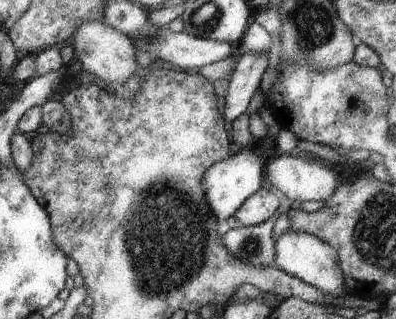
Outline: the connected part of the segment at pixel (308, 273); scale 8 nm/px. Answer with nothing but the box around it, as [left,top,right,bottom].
[274,229,349,297]

